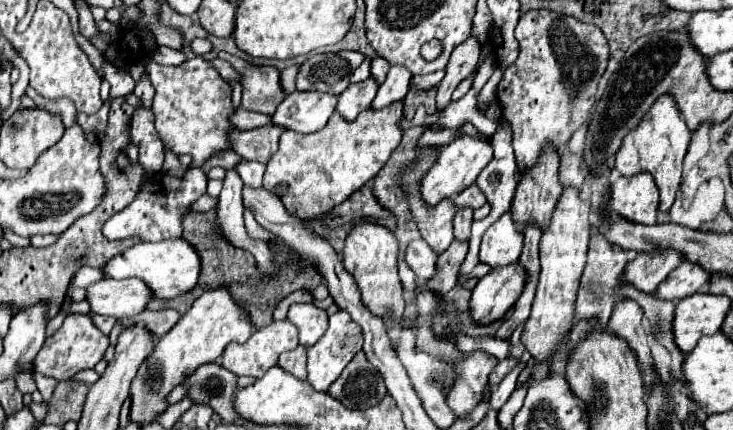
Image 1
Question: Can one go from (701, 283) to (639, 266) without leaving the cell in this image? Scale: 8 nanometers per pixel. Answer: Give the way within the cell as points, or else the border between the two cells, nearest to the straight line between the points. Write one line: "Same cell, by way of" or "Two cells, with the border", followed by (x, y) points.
Two cells, with the border (654, 294), (657, 286), (664, 282), (666, 277), (680, 265), (682, 259)

